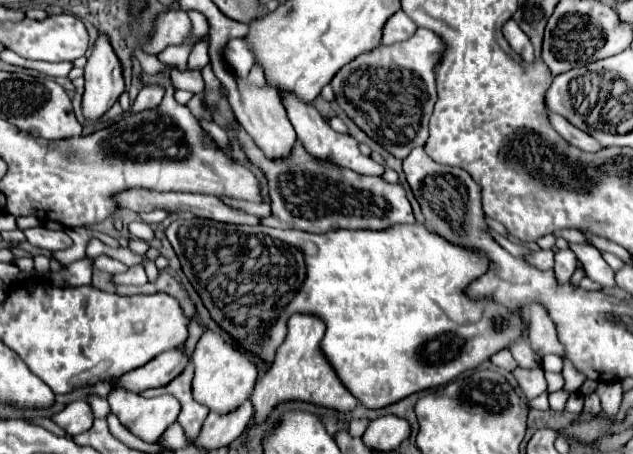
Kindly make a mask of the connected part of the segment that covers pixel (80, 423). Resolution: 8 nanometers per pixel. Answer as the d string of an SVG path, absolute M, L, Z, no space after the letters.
M74 401L70 405L66 405L58 415L52 417L70 437L78 435L78 433L84 433L92 427L92 421L94 421L94 415L92 415L92 409L86 401Z

